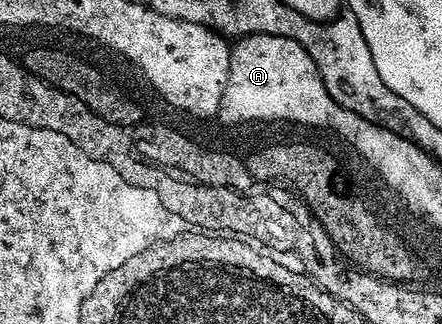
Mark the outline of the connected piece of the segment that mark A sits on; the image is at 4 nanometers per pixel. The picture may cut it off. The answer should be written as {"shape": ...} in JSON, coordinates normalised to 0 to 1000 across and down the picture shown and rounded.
{"shape":[[[550,93],[545,111],[511,117],[507,154],[514,154],[514,207],[520,256],[509,265],[514,309],[505,333],[505,364],[514,377],[541,377],[563,364],[663,364],[699,383],[731,383],[740,395],[776,395],[771,414],[794,414],[790,426],[808,463],[808,494],[830,494],[830,469],[853,420],[853,407],[882,407],[867,377],[848,377],[848,364],[830,364],[830,352],[812,352],[812,340],[794,340],[794,327],[776,327],[758,290],[749,290],[749,265],[731,278],[731,253],[740,253],[740,228],[726,228],[726,210],[708,185],[708,160],[690,154],[676,130],[658,117],[609,111],[604,99],[568,99]]]}

